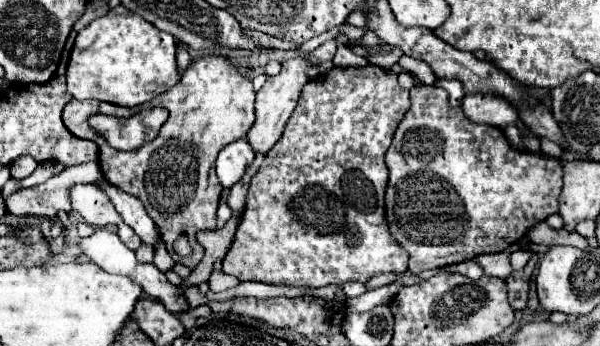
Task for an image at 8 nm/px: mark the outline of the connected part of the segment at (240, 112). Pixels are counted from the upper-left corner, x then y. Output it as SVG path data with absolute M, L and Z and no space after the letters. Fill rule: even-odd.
M213 55L193 61L173 89L159 97L153 97L147 105L141 105L141 109L165 107L169 111L169 119L161 127L159 135L145 147L139 147L135 151L111 149L111 145L107 145L107 141L99 137L99 133L95 133L87 123L87 119L97 113L129 117L137 113L139 107L125 109L99 101L73 99L63 109L63 121L75 137L89 139L99 145L99 165L105 179L143 203L147 215L155 221L159 237L165 243L173 261L193 269L205 253L203 247L197 243L195 233L217 227L217 205L223 191L217 175L213 175L217 153L225 145L247 135L247 131L255 123L253 105L253 83L235 65L231 65L229 59ZM181 235L187 235L193 247L193 255L189 257L179 257L173 251L173 241Z

